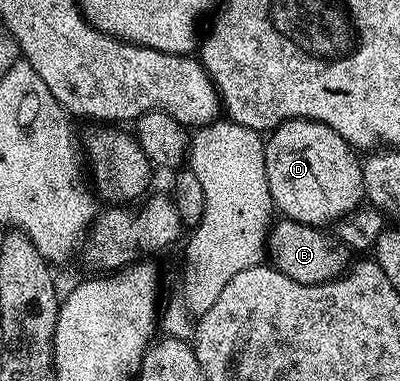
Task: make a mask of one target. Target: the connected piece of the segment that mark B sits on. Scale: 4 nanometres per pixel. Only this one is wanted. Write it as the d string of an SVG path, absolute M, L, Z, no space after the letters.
M284 218L278 221L278 224L276 221L272 225L267 237L267 256L272 267L287 274L287 278L300 284L325 284L329 280L336 280L350 267L351 249L336 235L329 233L328 236L325 233L328 231L312 224L300 224Z

